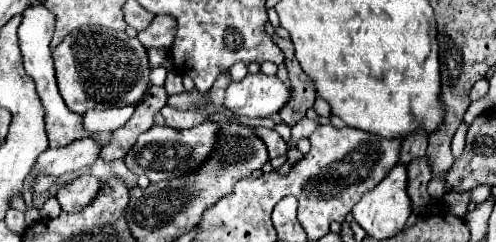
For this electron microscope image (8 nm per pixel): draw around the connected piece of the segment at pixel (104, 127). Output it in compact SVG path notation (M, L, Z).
M120 107L120 109L110 109L110 111L88 111L84 115L84 129L92 133L102 133L102 131L114 131L122 127L134 113L134 107Z

